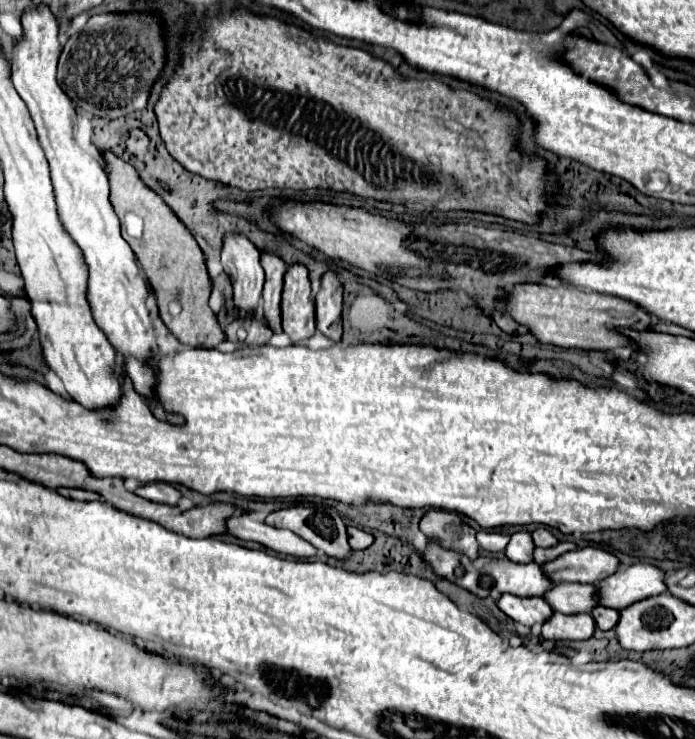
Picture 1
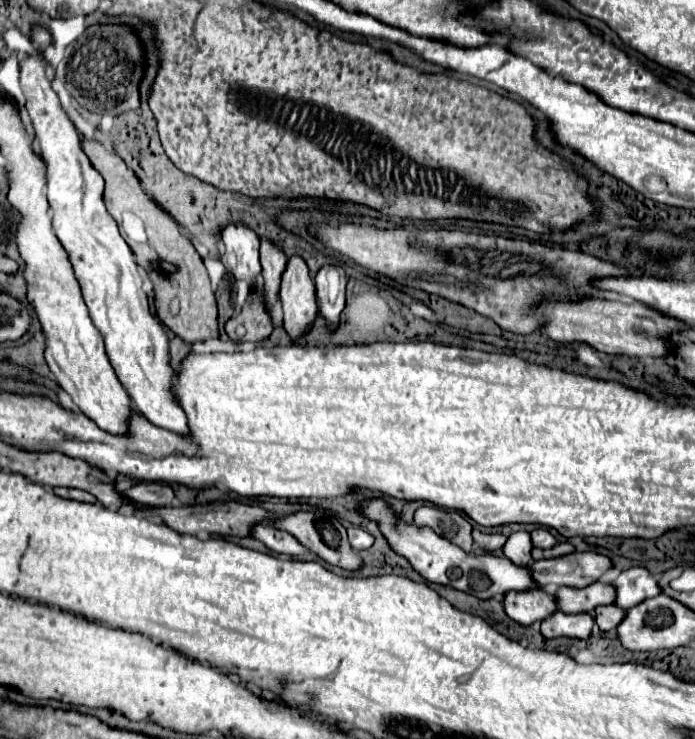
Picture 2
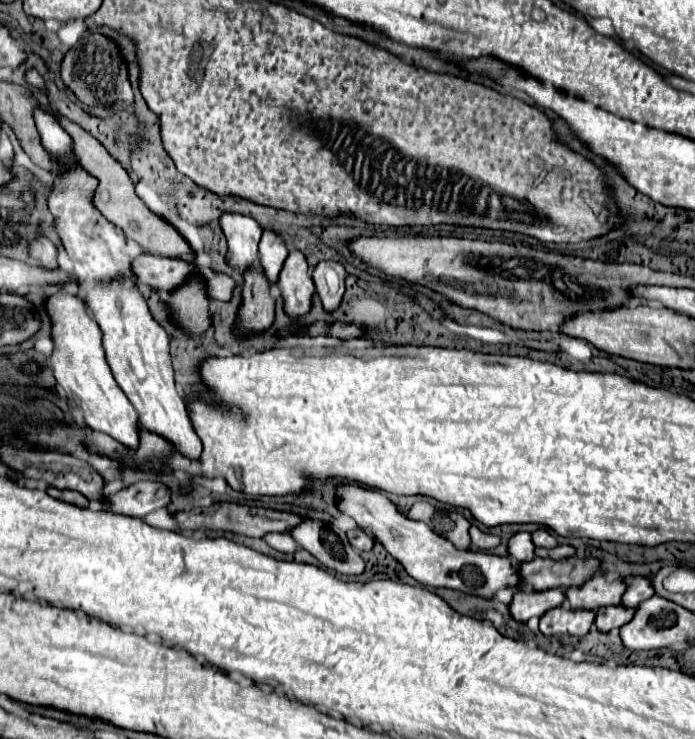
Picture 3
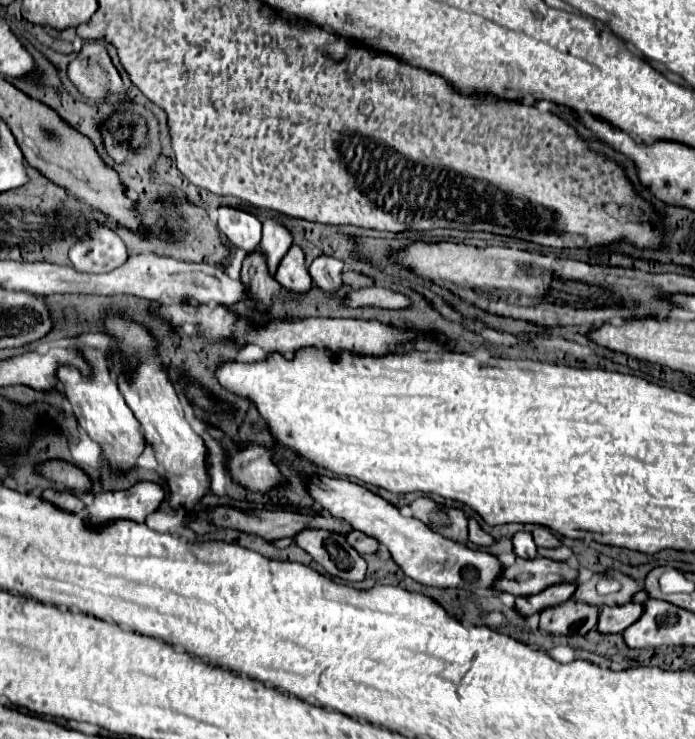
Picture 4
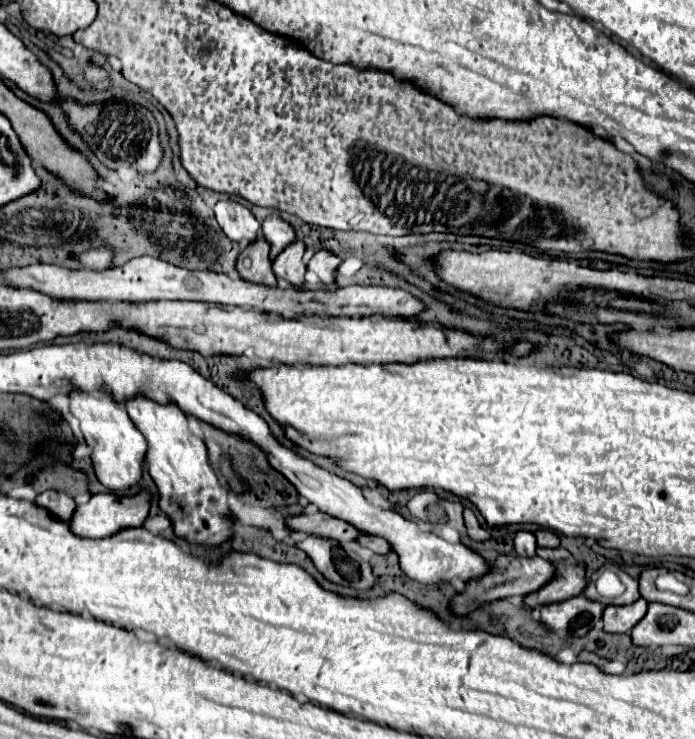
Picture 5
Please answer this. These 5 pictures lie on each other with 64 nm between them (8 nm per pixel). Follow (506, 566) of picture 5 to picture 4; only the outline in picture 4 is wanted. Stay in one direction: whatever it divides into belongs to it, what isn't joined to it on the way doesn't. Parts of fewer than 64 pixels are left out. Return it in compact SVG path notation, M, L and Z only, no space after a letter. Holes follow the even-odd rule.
M538 556L534 560L516 558L512 566L504 566L504 574L500 582L496 582L496 588L512 592L514 596L526 596L562 582L578 582L578 570L566 562Z

